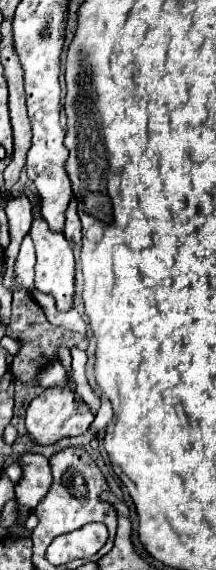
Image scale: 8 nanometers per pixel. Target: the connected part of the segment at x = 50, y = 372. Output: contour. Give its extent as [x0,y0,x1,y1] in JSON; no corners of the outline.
[37,360,65,388]

